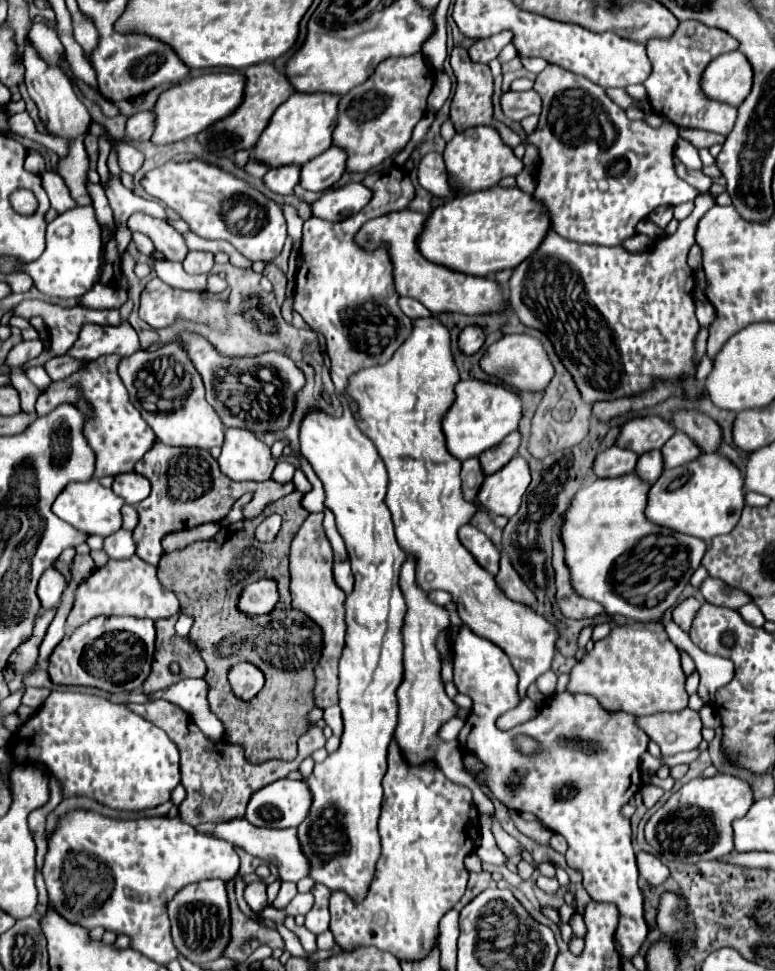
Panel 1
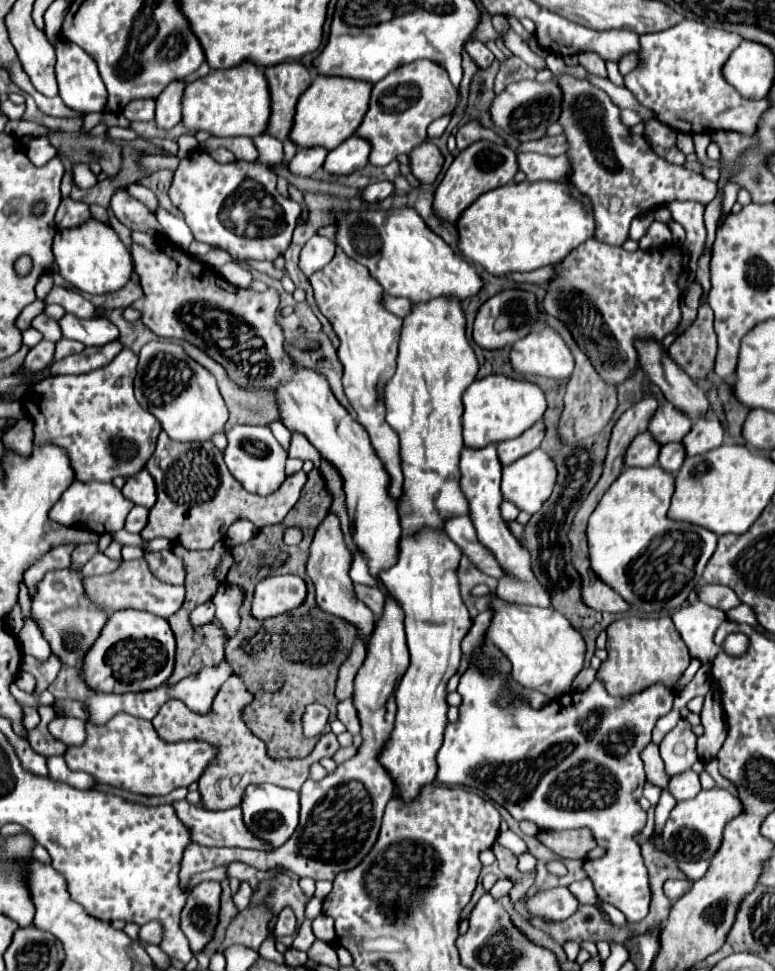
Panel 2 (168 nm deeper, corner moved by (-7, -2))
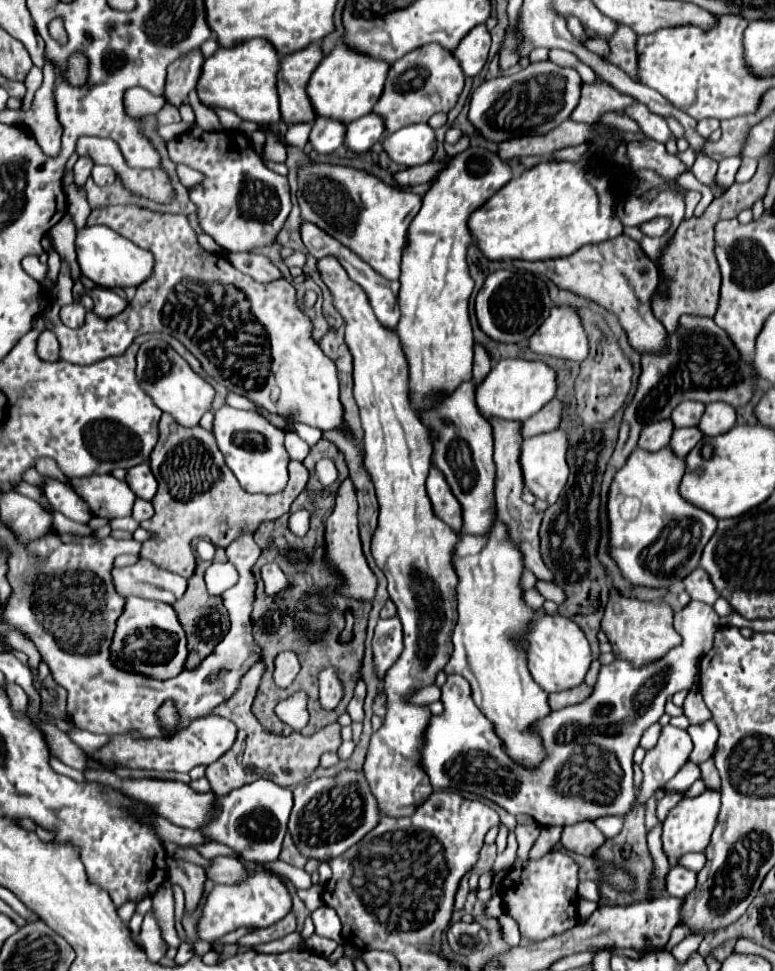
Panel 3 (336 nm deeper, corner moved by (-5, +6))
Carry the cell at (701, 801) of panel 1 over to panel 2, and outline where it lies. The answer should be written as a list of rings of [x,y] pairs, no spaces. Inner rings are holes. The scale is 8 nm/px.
[[[723,788],[701,790],[691,800],[679,800],[671,810],[669,820],[665,822],[665,832],[661,832],[661,842],[665,850],[677,862],[697,862],[697,860],[711,860],[723,842],[723,828],[727,820],[733,820],[743,810],[743,802]]]

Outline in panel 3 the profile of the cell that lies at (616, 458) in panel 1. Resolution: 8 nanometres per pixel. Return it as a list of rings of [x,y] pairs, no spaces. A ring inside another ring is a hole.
[[[667,418],[667,420],[661,420],[661,422],[653,422],[653,424],[647,424],[643,430],[641,430],[641,438],[639,438],[639,448],[643,450],[649,450],[649,452],[655,452],[655,450],[661,450],[669,444],[671,440],[671,434],[673,434],[673,420]]]

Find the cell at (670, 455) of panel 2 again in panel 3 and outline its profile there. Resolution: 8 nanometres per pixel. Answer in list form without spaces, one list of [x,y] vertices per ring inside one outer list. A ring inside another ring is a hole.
[[[693,426],[693,428],[677,428],[673,432],[673,438],[671,438],[671,448],[679,458],[685,458],[701,438],[703,436],[701,436],[701,430],[697,426]]]

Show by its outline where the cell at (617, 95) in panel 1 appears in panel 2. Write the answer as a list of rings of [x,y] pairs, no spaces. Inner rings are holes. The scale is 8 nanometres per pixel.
[[[583,52],[579,54],[579,64],[593,76],[599,76],[599,78],[607,78],[607,68],[605,68],[605,60],[601,60],[597,54],[591,54],[591,52]]]

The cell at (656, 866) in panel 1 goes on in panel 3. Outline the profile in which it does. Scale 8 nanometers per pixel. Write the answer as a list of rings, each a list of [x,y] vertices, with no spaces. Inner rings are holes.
[[[673,866],[667,874],[667,892],[677,898],[689,896],[697,886],[697,874],[685,866]]]

